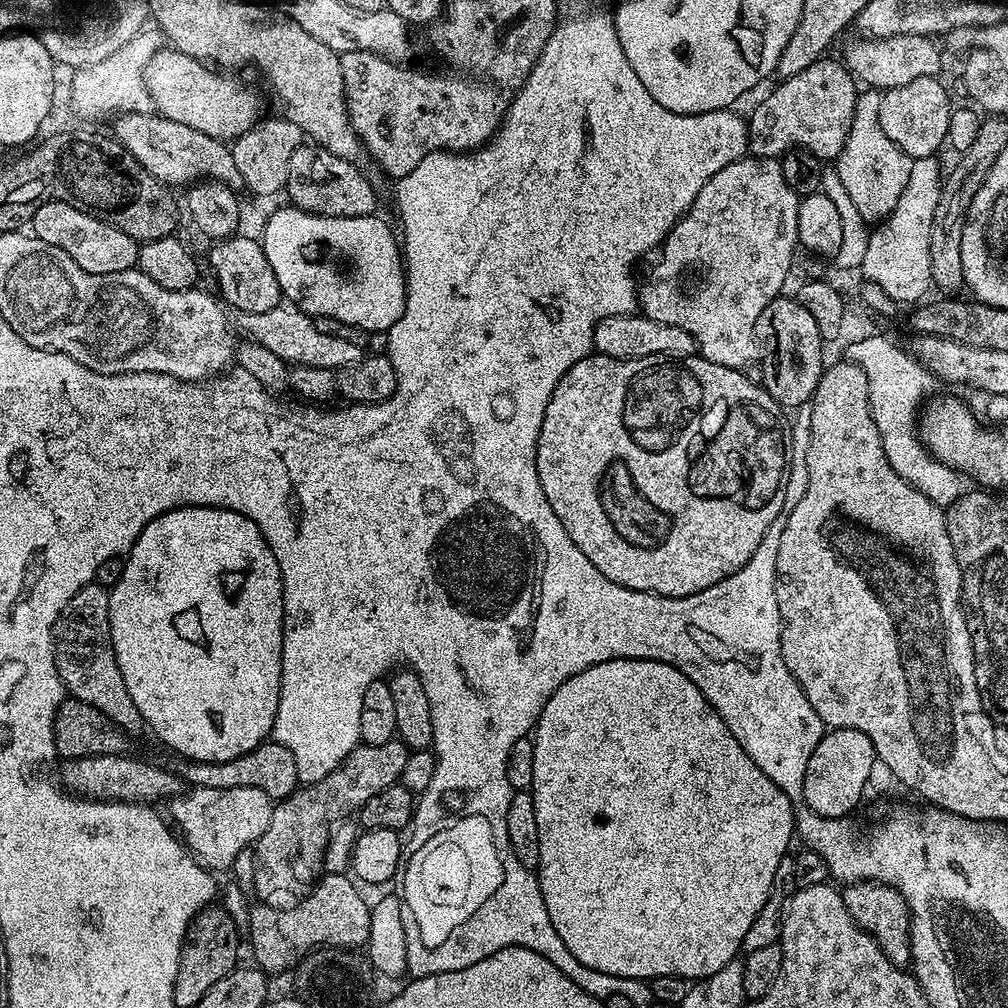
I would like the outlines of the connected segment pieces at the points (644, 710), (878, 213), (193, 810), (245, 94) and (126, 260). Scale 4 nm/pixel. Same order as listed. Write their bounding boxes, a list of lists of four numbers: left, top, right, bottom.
[[530,660,796,982],[834,90,913,222],[171,787,274,870],[144,46,262,142],[30,200,140,274]]

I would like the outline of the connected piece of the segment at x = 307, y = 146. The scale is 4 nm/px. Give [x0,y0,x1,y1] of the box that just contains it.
[286,142,373,216]

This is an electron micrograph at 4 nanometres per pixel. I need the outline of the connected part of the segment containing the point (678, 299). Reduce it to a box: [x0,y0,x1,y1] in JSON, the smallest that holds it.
[642,158,801,369]

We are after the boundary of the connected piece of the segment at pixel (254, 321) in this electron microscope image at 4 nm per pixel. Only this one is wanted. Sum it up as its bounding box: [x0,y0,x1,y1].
[243,306,366,370]

